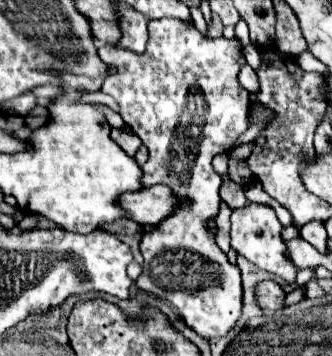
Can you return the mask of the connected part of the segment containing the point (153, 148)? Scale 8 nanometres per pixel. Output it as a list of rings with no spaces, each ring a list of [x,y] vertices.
[[[160,18],[148,22],[148,48],[144,54],[136,54],[118,46],[100,46],[100,58],[116,68],[116,74],[106,76],[102,92],[108,92],[120,106],[120,116],[132,128],[132,132],[148,148],[150,156],[144,168],[144,186],[148,184],[166,184],[172,192],[188,196],[192,200],[190,208],[180,208],[176,216],[164,220],[154,230],[146,232],[140,250],[144,256],[144,270],[138,276],[138,288],[164,298],[170,302],[184,322],[198,332],[202,338],[222,338],[226,336],[242,316],[242,278],[236,264],[230,264],[228,256],[218,248],[214,236],[208,236],[204,220],[210,220],[218,214],[220,204],[220,184],[222,178],[212,168],[212,158],[222,152],[230,152],[234,142],[248,128],[250,114],[250,94],[238,86],[238,72],[246,64],[244,44],[238,38],[204,38],[196,28],[180,24],[180,20]]]

